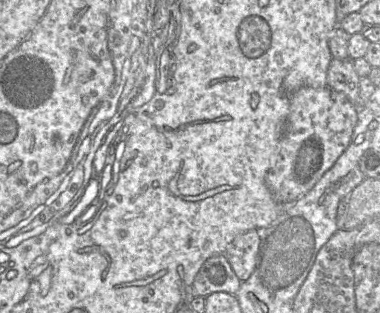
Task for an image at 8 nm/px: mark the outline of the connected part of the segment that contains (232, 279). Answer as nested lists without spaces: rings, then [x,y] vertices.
[[[224,254],[208,258],[191,285],[191,297],[206,297],[214,292],[236,294],[241,280]]]

